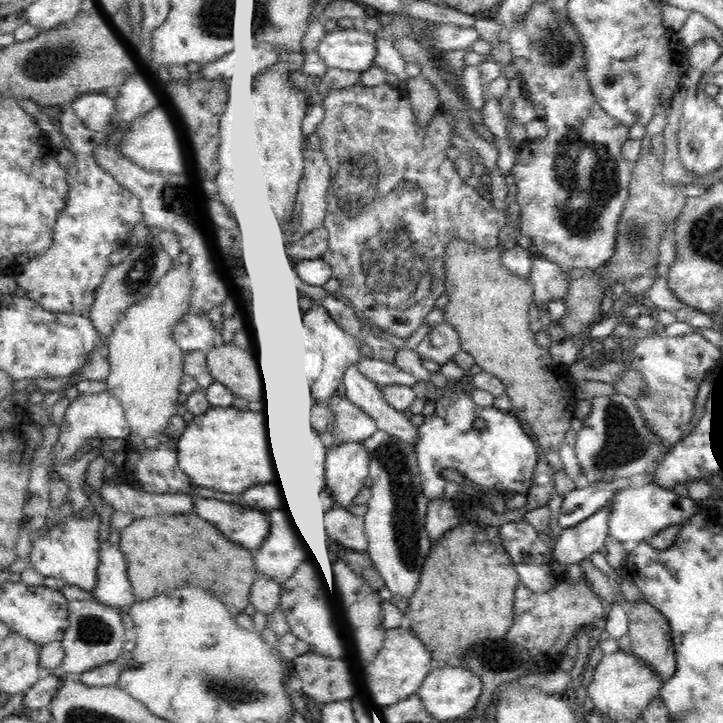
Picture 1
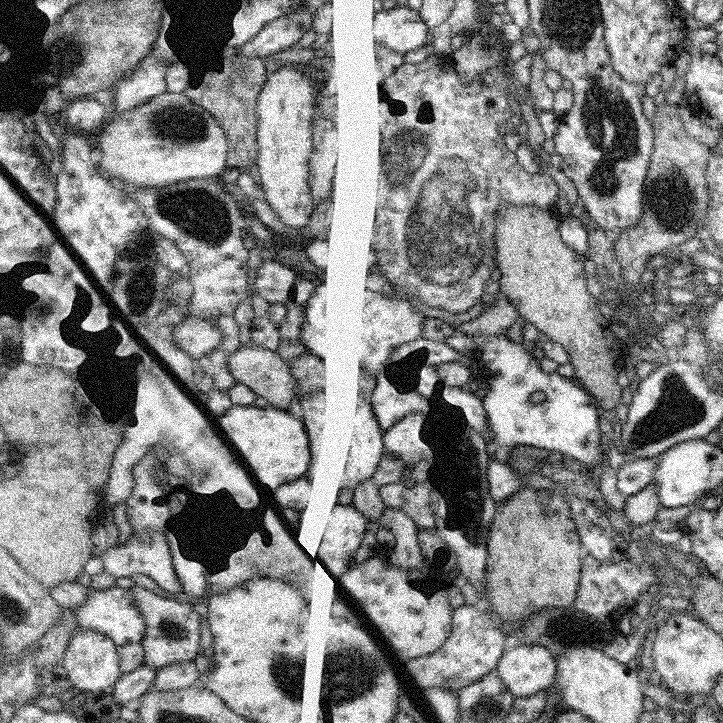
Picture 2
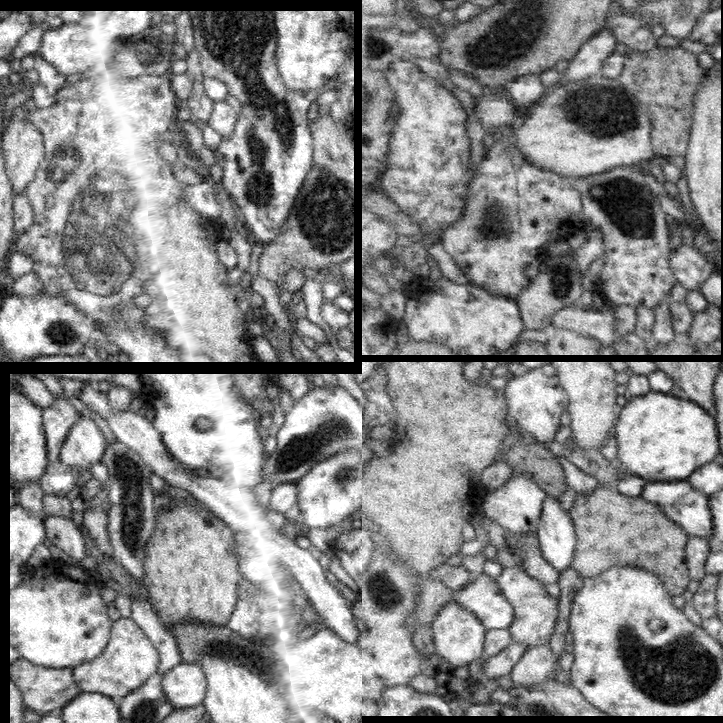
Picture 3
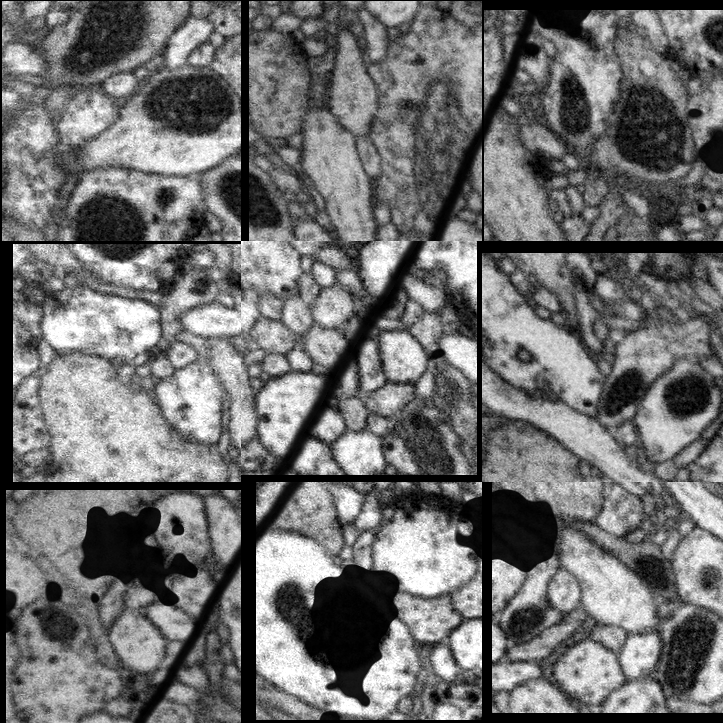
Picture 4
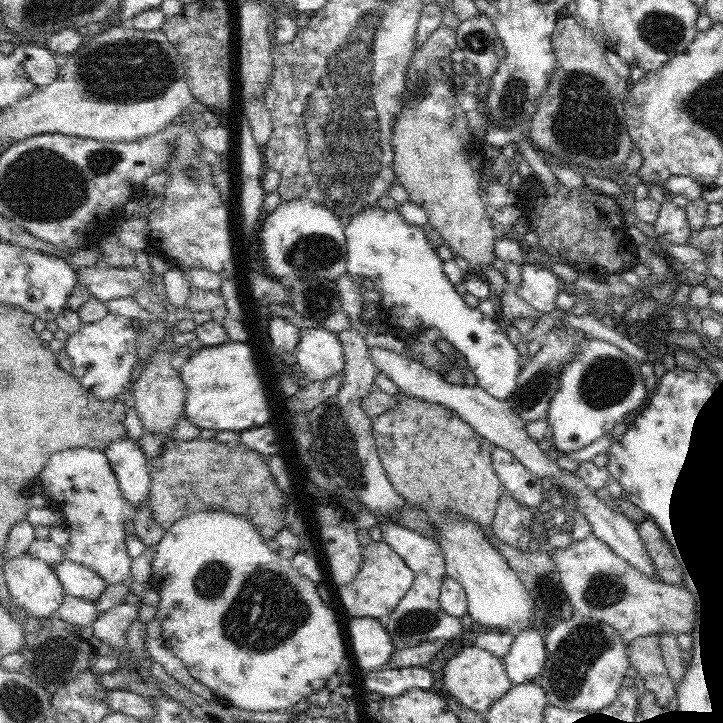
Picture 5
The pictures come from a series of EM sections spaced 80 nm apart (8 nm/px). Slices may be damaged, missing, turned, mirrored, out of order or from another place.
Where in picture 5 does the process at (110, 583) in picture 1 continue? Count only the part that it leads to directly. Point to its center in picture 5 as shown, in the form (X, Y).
(130, 464)

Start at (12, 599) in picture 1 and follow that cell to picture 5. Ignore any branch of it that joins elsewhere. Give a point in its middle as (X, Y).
(80, 582)

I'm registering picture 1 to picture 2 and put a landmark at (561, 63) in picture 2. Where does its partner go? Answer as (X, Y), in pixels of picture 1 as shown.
(538, 92)

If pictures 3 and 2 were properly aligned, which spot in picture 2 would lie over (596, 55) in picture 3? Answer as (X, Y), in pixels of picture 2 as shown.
(157, 69)

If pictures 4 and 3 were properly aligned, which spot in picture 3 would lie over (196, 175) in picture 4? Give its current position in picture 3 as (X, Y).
(586, 182)

